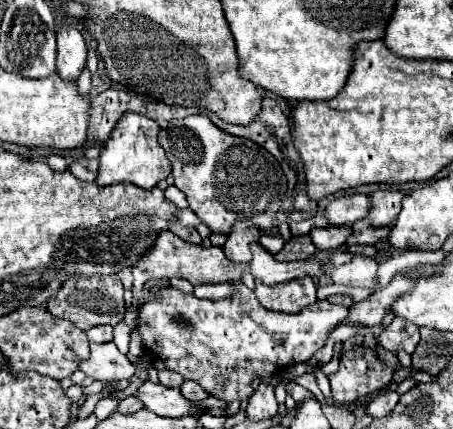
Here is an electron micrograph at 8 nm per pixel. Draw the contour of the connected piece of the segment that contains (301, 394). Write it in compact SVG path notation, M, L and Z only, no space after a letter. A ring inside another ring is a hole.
M290 382L290 384L286 386L286 392L288 392L296 402L306 400L306 398L312 398L312 392L310 392L310 390L306 390L306 388L302 388L302 386L294 384L294 382Z

